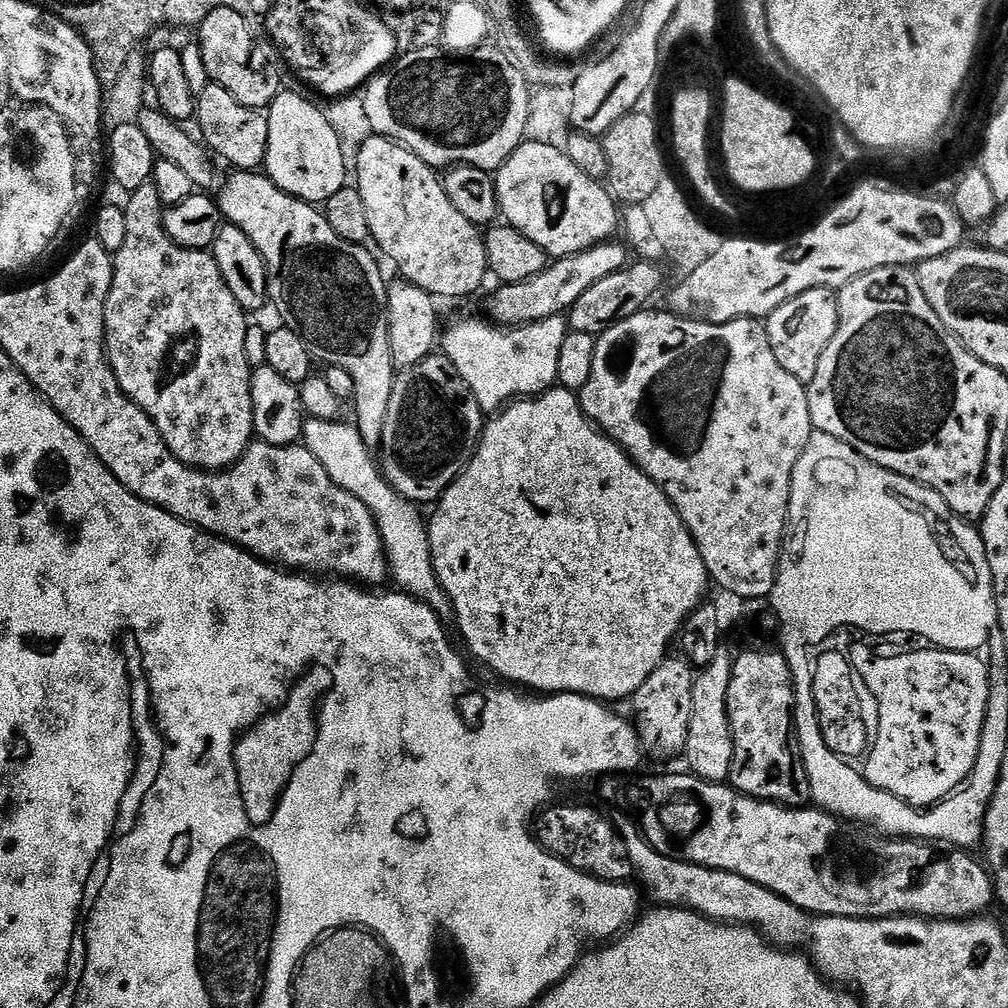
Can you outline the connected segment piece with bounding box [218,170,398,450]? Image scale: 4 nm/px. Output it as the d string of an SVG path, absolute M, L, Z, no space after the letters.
M239 170L231 173L233 176L223 181L222 187L219 189L218 207L221 217L227 223L233 224L236 228L241 228L250 238L250 242L254 242L254 246L262 254L264 265L268 271L268 298L271 307L276 307L276 312L281 316L285 325L296 329L297 334L308 344L309 349L314 353L317 361L325 360L325 365L341 368L346 370L346 374L350 374L350 378L354 378L354 394L351 403L356 404L356 417L354 423L365 443L372 450L379 449L380 439L384 433L386 426L386 410L390 407L390 394L392 393L392 381L396 379L398 369L392 364L390 358L390 334L388 333L388 284L384 276L380 273L380 264L367 251L365 245L355 244L354 242L346 242L342 238L338 238L338 234L334 234L334 230L330 230L330 222L326 222L323 211L315 204L307 204L304 200L299 200L297 196L291 196L276 187L276 183L268 179L267 175L255 172L241 172Z

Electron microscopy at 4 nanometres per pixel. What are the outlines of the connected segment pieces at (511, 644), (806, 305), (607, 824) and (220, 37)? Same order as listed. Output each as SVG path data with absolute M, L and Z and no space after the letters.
M553 386L539 396L517 400L495 413L485 423L480 443L467 468L447 488L435 508L436 513L426 524L434 570L452 604L452 616L469 650L490 671L497 672L504 679L501 681L525 684L528 687L525 689L540 694L573 692L601 702L627 701L669 655L668 643L677 639L685 618L705 603L707 596L704 595L710 589L710 577L702 554L664 491L624 453L620 445L605 436L584 415L579 395L566 388Z
M811 288L782 302L782 306L778 306L766 317L764 329L770 338L770 350L774 350L774 358L778 358L782 370L794 374L798 382L808 385L839 325L840 301L837 293L831 288Z
M555 804L545 807L535 817L534 835L540 847L587 876L609 882L627 881L632 872L632 852L616 833L615 826L596 808L587 808L584 804Z
M229 8L214 10L214 14L207 16L198 26L198 43L209 81L230 90L230 94L234 94L234 98L238 98L242 106L264 110L282 91L280 72L276 69L267 46L256 41L248 22L248 16Z

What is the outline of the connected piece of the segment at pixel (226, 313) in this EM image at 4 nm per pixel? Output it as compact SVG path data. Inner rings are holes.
M151 182L140 188L131 189L128 204L123 205L126 214L126 242L122 242L122 250L114 253L112 261L112 285L110 294L106 298L104 311L104 346L108 363L112 365L112 372L116 375L118 386L130 397L144 413L152 419L158 434L166 442L166 446L183 464L197 470L223 470L231 468L240 455L253 443L255 428L254 406L251 402L251 378L253 367L246 358L246 334L250 325L249 317L244 307L230 294L230 286L222 278L222 270L218 270L216 259L211 251L198 248L183 248L176 244L166 234L164 229L164 213L158 198L158 190L154 190Z

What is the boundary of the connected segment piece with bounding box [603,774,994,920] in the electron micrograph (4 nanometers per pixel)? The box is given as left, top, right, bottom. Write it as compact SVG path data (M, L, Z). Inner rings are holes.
M691 774L683 775L644 776L640 788L632 778L603 781L606 799L617 800L620 804L636 804L640 800L640 828L653 853L675 856L707 868L737 872L742 878L750 878L750 882L769 888L804 912L816 916L845 916L855 920L881 920L891 916L966 920L987 913L984 911L994 904L993 877L989 869L967 851L952 850L949 856L932 856L927 843L885 838L849 826L839 816L831 816L815 806L789 808L756 800L753 796L742 796L727 783L707 784Z

